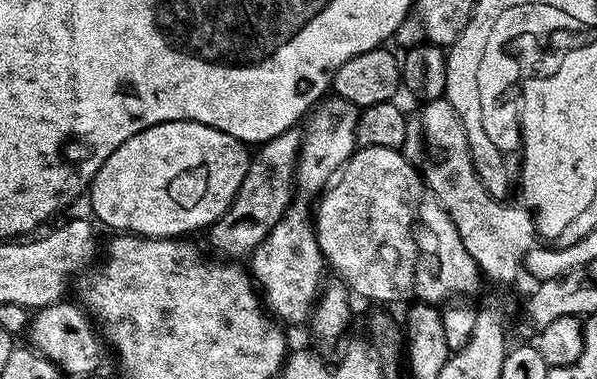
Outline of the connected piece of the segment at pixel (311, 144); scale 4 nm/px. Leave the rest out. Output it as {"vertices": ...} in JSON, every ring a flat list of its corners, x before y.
{"vertices":[[337,96,323,97,310,111,302,130,298,167,294,170,297,197,291,201,276,228,272,228,272,232,268,232,266,239,249,255,248,270,260,291,261,301,279,323,305,323,324,285,324,259,320,244,316,240,312,206,302,198,317,199,330,185,342,165,353,156,358,146,356,124,359,113,359,107]]}

